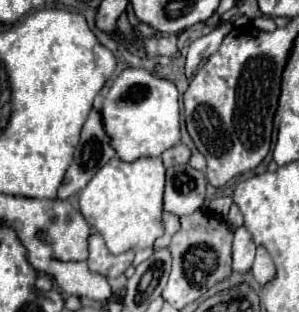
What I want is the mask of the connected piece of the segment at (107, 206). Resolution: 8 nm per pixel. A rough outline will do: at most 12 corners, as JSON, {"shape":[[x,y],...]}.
{"shape":[[115,156],[79,208],[113,254],[163,234],[161,158]]}

